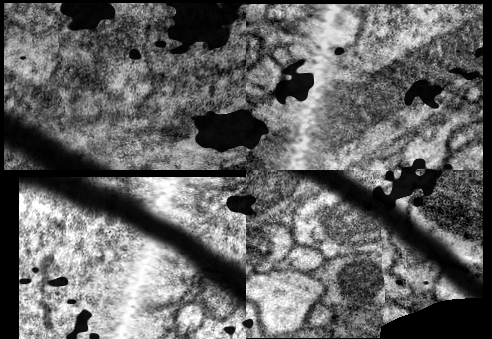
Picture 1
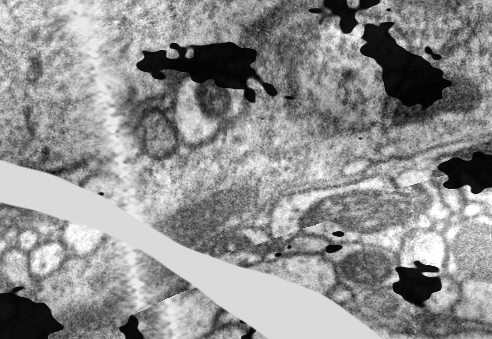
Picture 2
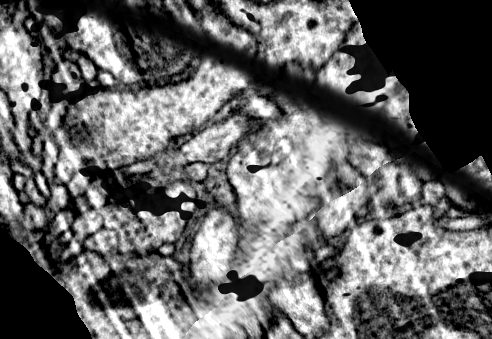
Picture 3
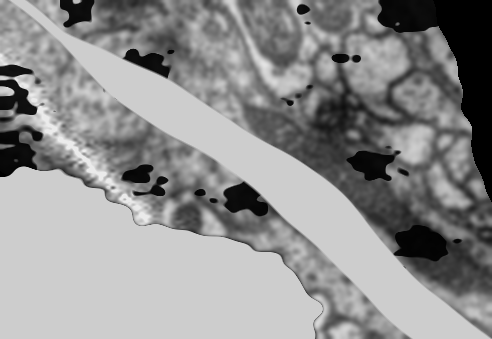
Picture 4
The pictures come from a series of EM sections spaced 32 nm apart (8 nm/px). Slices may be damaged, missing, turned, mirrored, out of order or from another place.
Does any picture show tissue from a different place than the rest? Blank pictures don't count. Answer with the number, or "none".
3

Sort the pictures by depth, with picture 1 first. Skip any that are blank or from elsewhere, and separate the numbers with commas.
1, 4, 2

